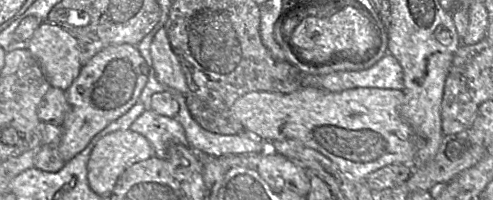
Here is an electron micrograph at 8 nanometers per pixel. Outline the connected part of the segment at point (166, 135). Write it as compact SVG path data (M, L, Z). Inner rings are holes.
M152 110L144 111L132 123L130 129L143 135L153 146L155 156L160 159L167 158L171 143L189 145L180 122Z

